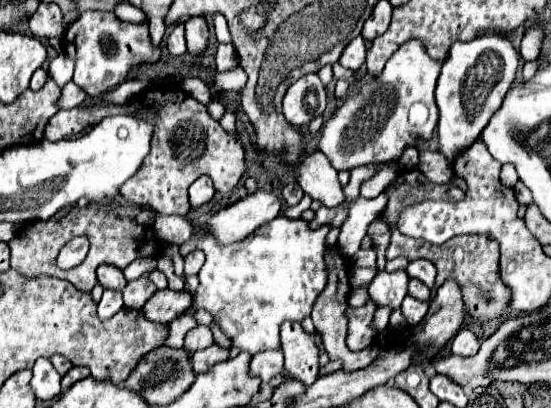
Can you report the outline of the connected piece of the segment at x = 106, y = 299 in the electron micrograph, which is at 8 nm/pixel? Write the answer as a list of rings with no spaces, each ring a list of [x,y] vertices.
[[[105,290],[101,302],[97,304],[97,316],[99,316],[99,320],[109,320],[111,316],[115,316],[119,312],[119,308],[123,308],[121,292],[119,290]]]

